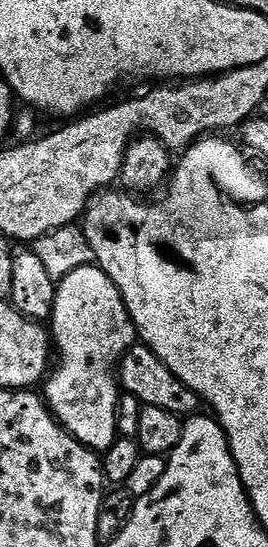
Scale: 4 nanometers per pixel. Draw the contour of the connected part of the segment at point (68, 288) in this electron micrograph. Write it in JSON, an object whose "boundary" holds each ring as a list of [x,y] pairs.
{"boundary":[[[99,266],[77,268],[58,280],[55,304],[49,320],[49,334],[57,352],[57,362],[45,380],[45,388],[47,387],[45,402],[50,407],[51,414],[62,423],[73,438],[81,441],[92,451],[100,453],[107,451],[119,435],[116,429],[116,409],[121,388],[114,371],[118,368],[124,353],[136,346],[137,336],[123,295]]]}

